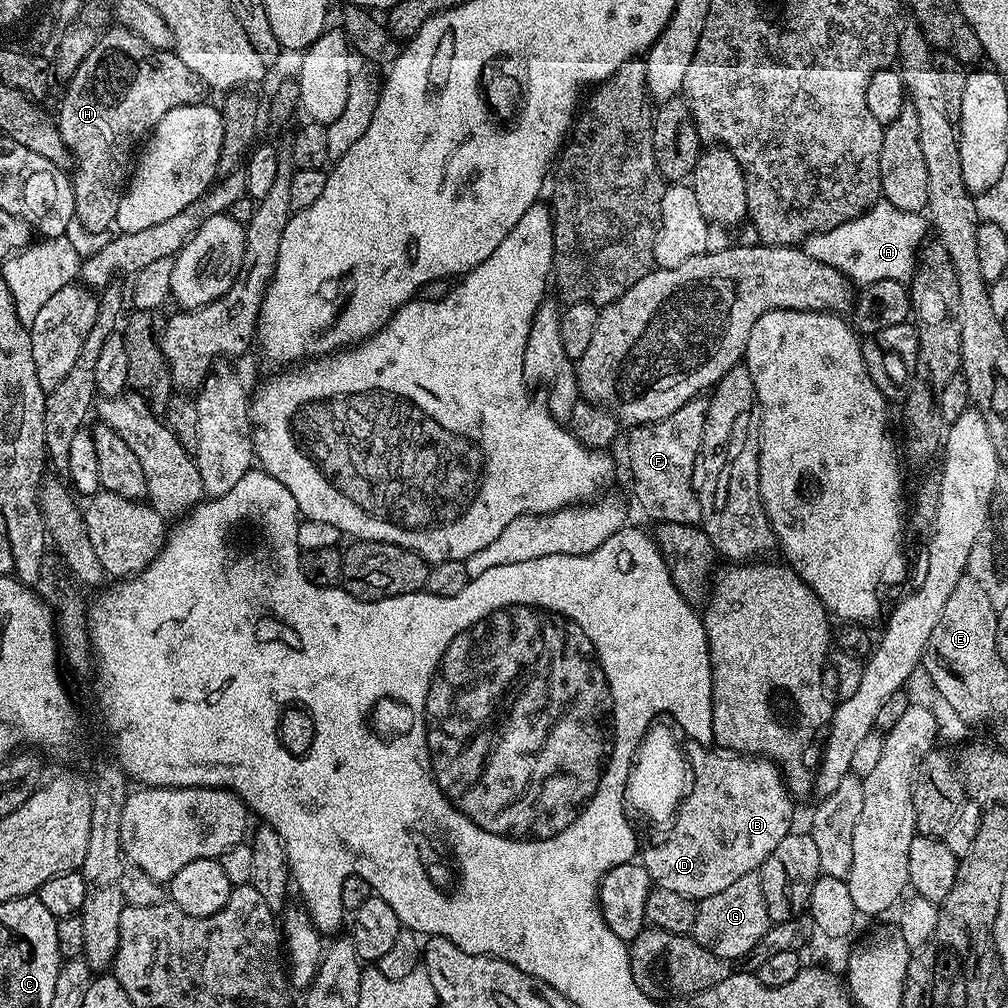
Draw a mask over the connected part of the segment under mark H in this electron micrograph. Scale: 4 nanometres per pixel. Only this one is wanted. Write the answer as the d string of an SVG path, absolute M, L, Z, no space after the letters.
M112 26L105 31L100 40L86 54L78 70L67 81L68 89L60 100L60 120L58 127L64 147L68 149L71 159L76 159L76 169L71 169L70 181L72 193L76 199L75 219L88 232L104 232L116 223L118 202L122 189L130 176L128 155L132 147L143 141L156 124L170 110L187 104L199 104L205 99L206 86L182 58L174 54L158 54L157 49L148 45L138 34L129 28Z

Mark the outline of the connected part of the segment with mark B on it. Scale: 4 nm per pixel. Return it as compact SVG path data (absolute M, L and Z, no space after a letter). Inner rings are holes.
M693 745L692 752L689 751L691 769L698 772L698 786L694 798L686 802L686 809L678 808L676 814L679 816L692 816L692 820L708 820L708 816L716 816L716 812L732 812L732 844L736 844L736 860L732 860L732 876L740 878L742 874L759 869L766 857L773 852L778 842L788 836L792 826L793 799L783 780L783 773L777 765L767 757L751 757L747 754L734 754L725 756L719 751L710 752L707 755L701 749L701 745Z

